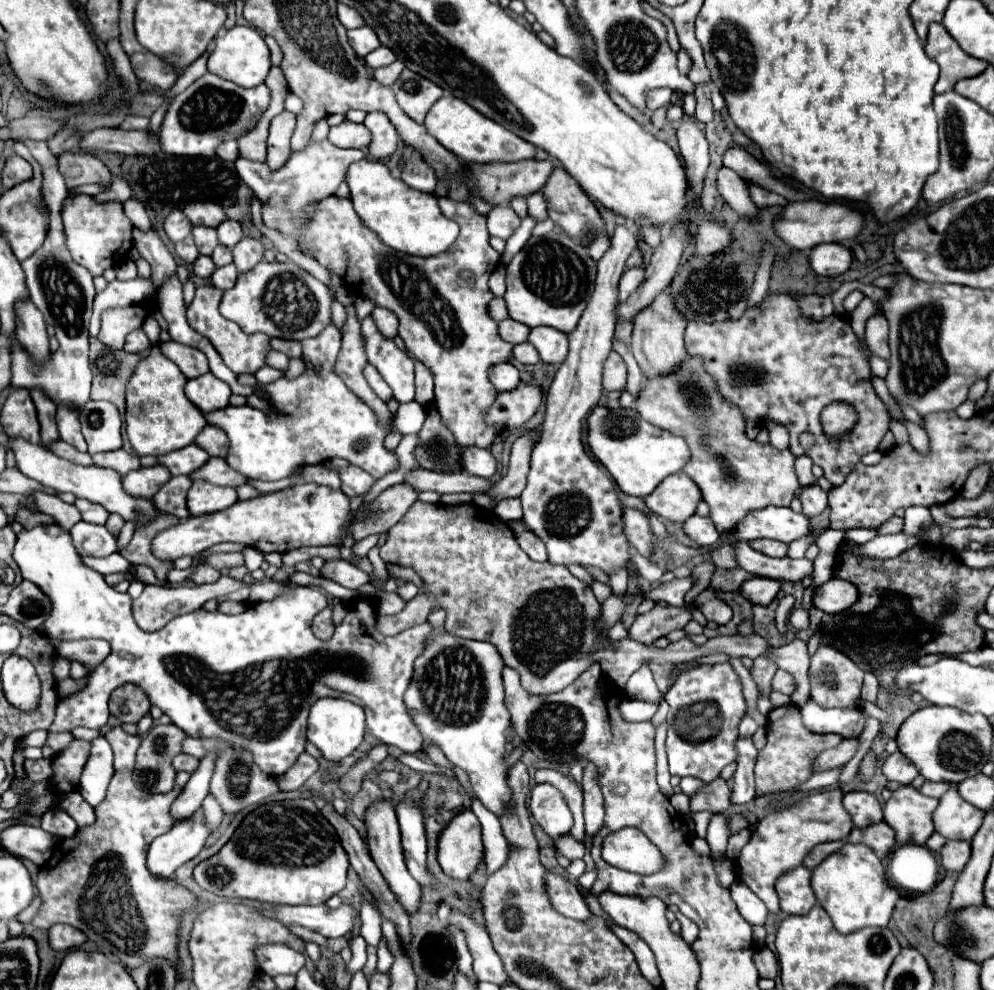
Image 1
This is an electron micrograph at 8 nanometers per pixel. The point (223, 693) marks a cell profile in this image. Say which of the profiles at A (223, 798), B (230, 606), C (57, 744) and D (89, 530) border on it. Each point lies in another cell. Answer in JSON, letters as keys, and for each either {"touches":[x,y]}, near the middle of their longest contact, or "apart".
{"A":{"touches":[238,750]},"B":{"touches":[232,614]},"C":{"touches":[59,732]},"D":{"touches":[74,544]}}

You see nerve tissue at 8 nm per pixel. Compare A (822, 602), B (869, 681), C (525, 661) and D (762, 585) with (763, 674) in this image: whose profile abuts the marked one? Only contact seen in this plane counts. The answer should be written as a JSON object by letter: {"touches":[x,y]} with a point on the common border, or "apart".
{"A":"apart","B":"apart","C":{"touches":[769,657]},"D":"apart"}

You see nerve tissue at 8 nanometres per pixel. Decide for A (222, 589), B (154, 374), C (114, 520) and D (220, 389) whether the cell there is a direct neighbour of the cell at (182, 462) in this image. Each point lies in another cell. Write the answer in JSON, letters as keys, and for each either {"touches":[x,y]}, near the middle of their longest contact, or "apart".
{"A":"apart","B":{"touches":[175,450]},"C":"apart","D":"apart"}

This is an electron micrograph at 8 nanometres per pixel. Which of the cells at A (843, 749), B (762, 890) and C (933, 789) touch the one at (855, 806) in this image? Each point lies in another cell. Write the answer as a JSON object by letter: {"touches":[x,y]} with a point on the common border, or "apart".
{"A":"apart","B":{"touches":[847,811]},"C":"apart"}

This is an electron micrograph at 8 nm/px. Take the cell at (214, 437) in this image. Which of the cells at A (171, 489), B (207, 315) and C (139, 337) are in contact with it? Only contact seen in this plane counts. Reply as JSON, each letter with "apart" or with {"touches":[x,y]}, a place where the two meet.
{"A":"apart","B":"apart","C":"apart"}

